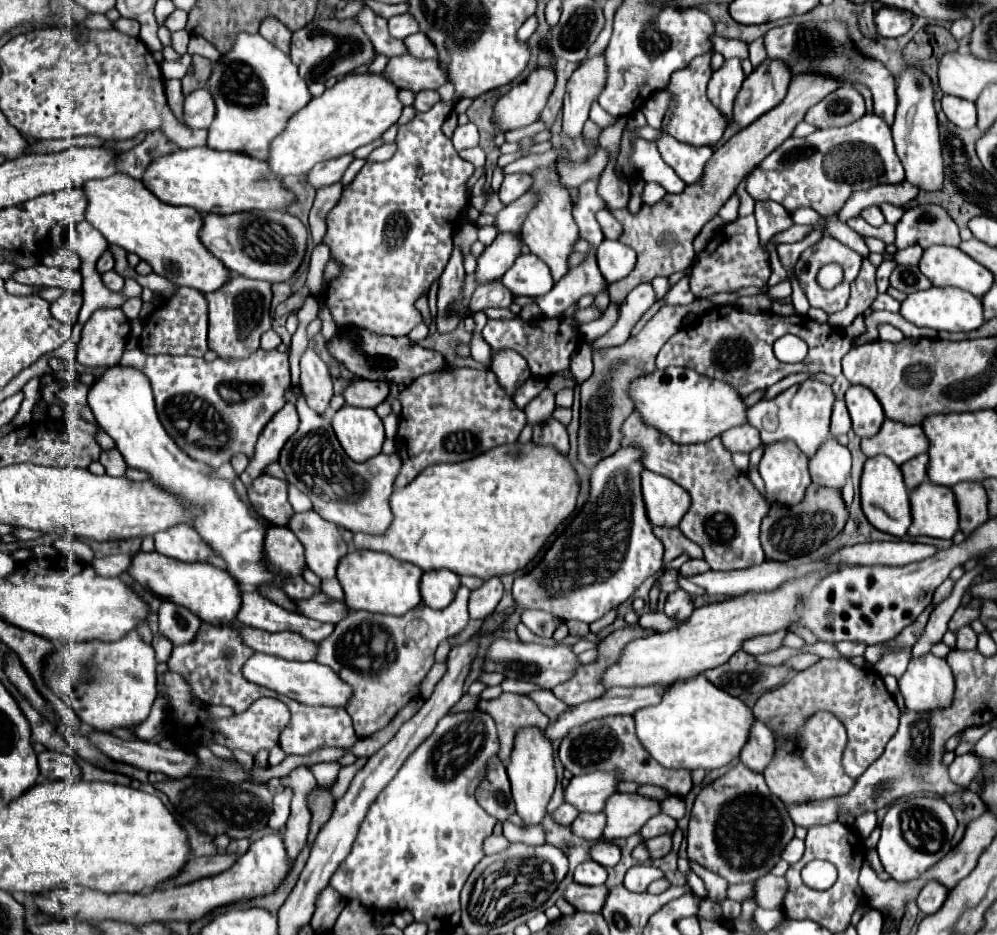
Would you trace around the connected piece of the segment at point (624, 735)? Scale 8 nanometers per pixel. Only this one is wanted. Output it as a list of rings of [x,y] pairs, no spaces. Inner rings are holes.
[[[609,716],[605,720],[593,720],[593,724],[585,724],[577,728],[577,732],[569,732],[559,746],[559,760],[573,774],[581,776],[585,772],[619,772],[621,782],[637,782],[637,784],[653,784],[665,788],[671,796],[685,798],[691,790],[691,774],[689,770],[667,770],[661,768],[647,752],[641,748],[641,742],[635,738],[635,724],[631,716]]]

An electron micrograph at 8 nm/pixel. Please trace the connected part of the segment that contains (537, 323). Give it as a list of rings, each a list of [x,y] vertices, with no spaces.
[[[571,304],[563,314],[547,318],[541,316],[537,320],[523,320],[521,316],[515,316],[511,320],[487,320],[483,328],[483,338],[491,346],[491,352],[512,348],[518,351],[527,360],[530,371],[535,378],[549,378],[557,372],[569,370],[571,354],[577,350],[577,344],[581,344],[581,322],[575,320],[575,312],[579,310],[579,304]]]

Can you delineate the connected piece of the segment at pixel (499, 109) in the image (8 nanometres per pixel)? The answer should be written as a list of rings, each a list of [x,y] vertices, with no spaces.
[[[547,52],[539,68],[527,78],[527,82],[511,88],[495,106],[493,118],[501,126],[503,132],[533,124],[539,120],[539,114],[547,102],[555,86],[555,72],[553,72],[553,58]]]

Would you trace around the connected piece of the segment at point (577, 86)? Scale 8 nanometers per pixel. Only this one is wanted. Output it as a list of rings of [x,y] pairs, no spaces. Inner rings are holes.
[[[603,56],[587,60],[579,66],[569,82],[563,102],[563,132],[569,138],[579,138],[585,120],[589,118],[591,102],[599,96],[601,84],[605,82],[605,60]]]

